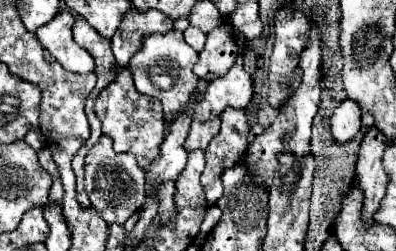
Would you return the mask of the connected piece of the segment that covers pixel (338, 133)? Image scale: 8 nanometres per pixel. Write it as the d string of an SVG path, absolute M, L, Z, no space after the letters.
M342 101L330 117L330 131L336 143L350 141L360 131L360 109L354 101Z

